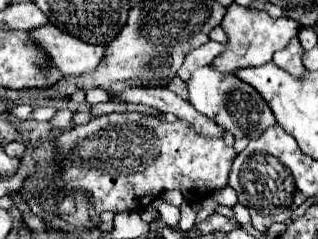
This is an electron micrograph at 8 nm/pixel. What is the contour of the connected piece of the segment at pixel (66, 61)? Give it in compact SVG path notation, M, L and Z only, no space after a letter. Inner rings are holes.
M51 23L47 27L39 27L39 31L31 31L31 37L47 51L47 55L51 55L53 63L59 67L59 71L65 77L93 73L103 61L103 55L107 49L105 45L85 43L57 29Z

